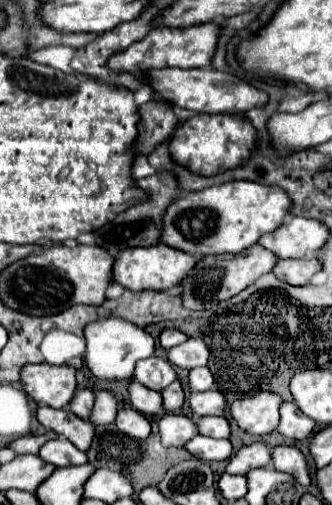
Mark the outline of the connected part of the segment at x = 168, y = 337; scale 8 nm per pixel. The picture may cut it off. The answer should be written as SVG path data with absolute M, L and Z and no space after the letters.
M164 329L162 333L160 333L160 345L164 347L164 349L170 349L170 347L174 347L174 345L180 345L180 343L184 343L188 337L182 333L182 331L178 331L178 329Z

